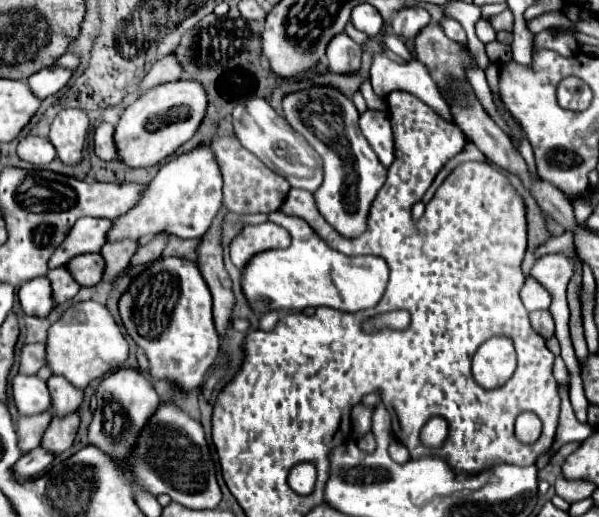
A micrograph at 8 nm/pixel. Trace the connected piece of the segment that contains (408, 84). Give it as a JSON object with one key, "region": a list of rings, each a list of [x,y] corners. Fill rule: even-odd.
{"region":[[[370,39],[364,45],[364,49],[374,55],[370,73],[374,79],[372,89],[378,97],[386,97],[392,91],[414,93],[420,101],[428,103],[442,119],[446,119],[448,123],[454,123],[450,107],[442,101],[438,89],[434,87],[434,81],[428,77],[428,69],[420,61],[410,61],[404,65],[390,61],[374,39]]]}

